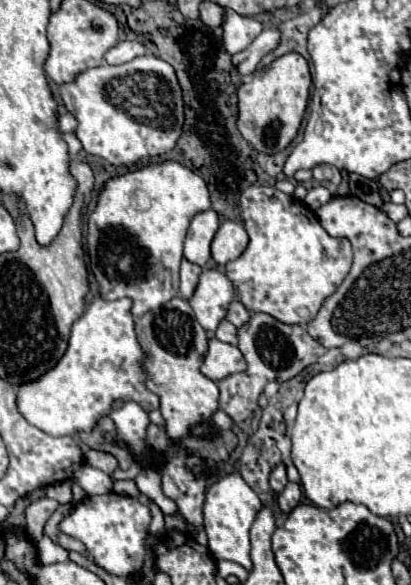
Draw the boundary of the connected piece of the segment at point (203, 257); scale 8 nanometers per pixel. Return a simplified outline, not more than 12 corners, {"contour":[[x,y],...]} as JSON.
{"contour":[[214,210],[196,214],[184,258],[204,268],[218,230]]}

